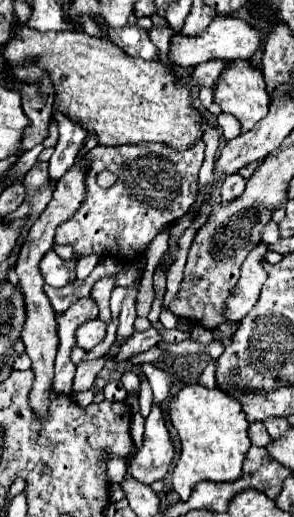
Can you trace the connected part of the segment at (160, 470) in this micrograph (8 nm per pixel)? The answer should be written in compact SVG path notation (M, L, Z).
M153 404L145 420L145 444L127 460L127 474L143 484L153 484L163 480L175 456L175 446L171 434L163 420L161 404Z

